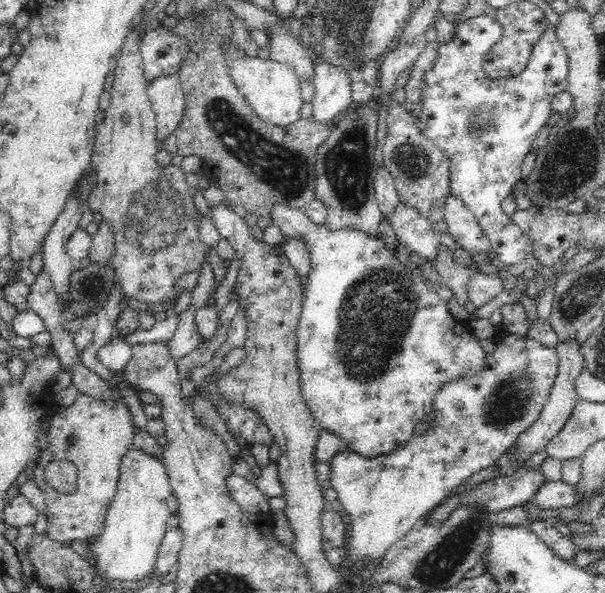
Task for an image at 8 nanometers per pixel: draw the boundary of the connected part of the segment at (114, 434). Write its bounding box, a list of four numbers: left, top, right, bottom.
[30,394,135,545]

